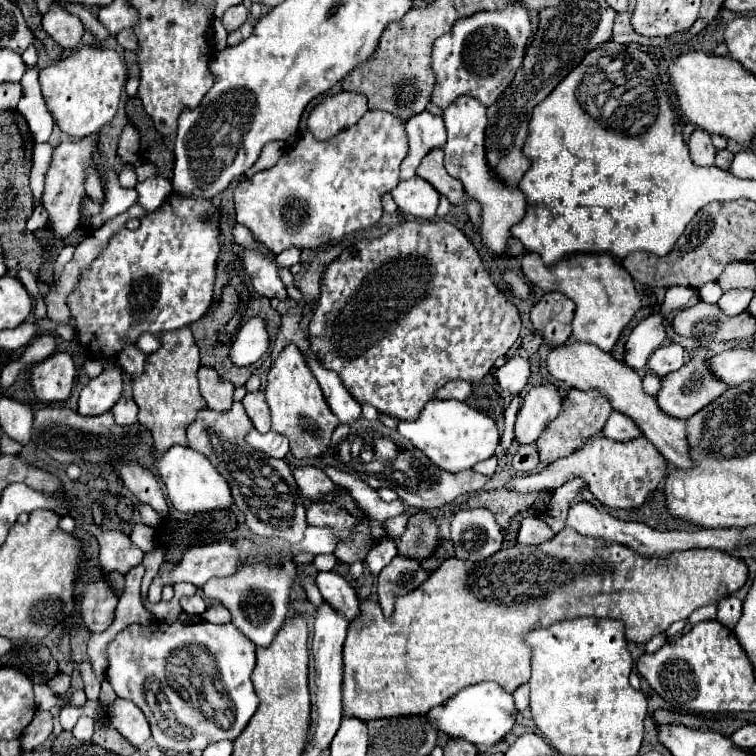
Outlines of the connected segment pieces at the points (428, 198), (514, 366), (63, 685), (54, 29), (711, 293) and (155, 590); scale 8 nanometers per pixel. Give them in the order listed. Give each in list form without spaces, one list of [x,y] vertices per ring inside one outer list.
[[[422,177],[400,181],[392,191],[392,197],[402,213],[414,215],[416,219],[432,219],[440,199],[438,191]]]
[[[512,357],[500,369],[496,369],[495,377],[499,386],[512,394],[520,394],[530,379],[530,363],[522,357]]]
[[[58,673],[56,677],[52,677],[52,679],[48,681],[48,687],[54,689],[54,691],[68,691],[68,689],[70,689],[70,675]]]
[[[54,5],[50,13],[44,15],[42,25],[44,31],[64,49],[76,49],[84,35],[84,25],[80,23],[80,19],[64,11],[60,5]]]
[[[714,281],[714,283],[706,283],[702,289],[700,289],[700,299],[706,301],[706,303],[716,303],[722,295],[722,289],[720,285]]]
[[[154,577],[152,583],[150,583],[150,589],[148,589],[148,601],[150,601],[150,603],[158,603],[158,601],[162,599],[162,597],[160,597],[162,587],[164,587],[162,577]]]

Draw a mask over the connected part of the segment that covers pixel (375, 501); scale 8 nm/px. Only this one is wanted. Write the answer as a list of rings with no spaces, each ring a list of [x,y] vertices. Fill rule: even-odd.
[[[326,466],[324,467],[324,473],[326,473],[334,483],[338,483],[340,487],[346,487],[346,489],[352,493],[352,497],[354,497],[354,501],[358,503],[358,507],[360,507],[368,517],[372,517],[372,519],[386,521],[386,519],[390,519],[390,517],[396,517],[396,515],[404,513],[404,509],[406,509],[406,505],[404,505],[402,499],[392,501],[392,503],[386,503],[386,501],[382,501],[382,499],[378,497],[376,489],[372,489],[368,483],[352,477],[352,475],[346,473],[346,471],[338,471],[338,469],[334,469],[334,467]]]

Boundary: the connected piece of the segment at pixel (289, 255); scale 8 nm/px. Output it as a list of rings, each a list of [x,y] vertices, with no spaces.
[[[234,241],[232,253],[242,261],[242,265],[244,265],[246,273],[250,275],[250,281],[252,281],[258,295],[268,297],[268,299],[278,299],[278,301],[288,299],[286,285],[282,283],[278,271],[282,267],[288,269],[294,263],[298,263],[300,261],[300,249],[286,249],[274,257],[268,257],[268,255],[262,255],[262,253],[250,249],[250,247],[238,245]]]

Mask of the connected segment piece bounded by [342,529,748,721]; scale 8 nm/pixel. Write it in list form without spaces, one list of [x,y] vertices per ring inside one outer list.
[[[562,529],[554,539],[542,543],[542,545],[516,545],[510,549],[502,549],[496,555],[488,557],[486,561],[480,563],[470,563],[470,561],[462,561],[462,559],[446,559],[434,573],[430,573],[428,581],[424,581],[418,591],[412,591],[404,597],[398,597],[396,601],[396,611],[392,619],[386,619],[382,615],[382,609],[378,603],[372,603],[368,599],[362,599],[362,615],[350,623],[348,629],[348,637],[344,643],[344,685],[342,685],[342,699],[344,699],[344,713],[348,717],[358,717],[362,721],[370,721],[370,719],[382,719],[382,717],[400,717],[400,715],[422,715],[426,713],[426,709],[438,707],[446,701],[446,697],[452,697],[454,693],[458,693],[458,689],[464,689],[466,685],[474,685],[474,683],[482,683],[482,681],[494,681],[498,683],[502,689],[506,689],[508,693],[512,693],[514,689],[518,689],[522,683],[526,683],[530,679],[530,649],[520,649],[520,639],[524,639],[524,635],[528,635],[534,629],[540,627],[550,627],[552,623],[556,623],[558,619],[574,619],[574,617],[610,617],[610,619],[618,619],[624,623],[626,629],[626,639],[634,641],[634,643],[648,643],[654,635],[666,631],[672,623],[676,623],[678,619],[686,619],[690,617],[692,611],[696,611],[698,607],[718,599],[718,597],[726,597],[732,595],[734,591],[738,591],[748,579],[748,567],[742,559],[732,557],[724,551],[714,551],[714,549],[686,549],[686,551],[674,551],[666,557],[642,557],[640,553],[636,553],[634,549],[628,549],[622,543],[616,541],[606,541],[606,539],[594,539],[594,537],[584,537],[574,529]]]

